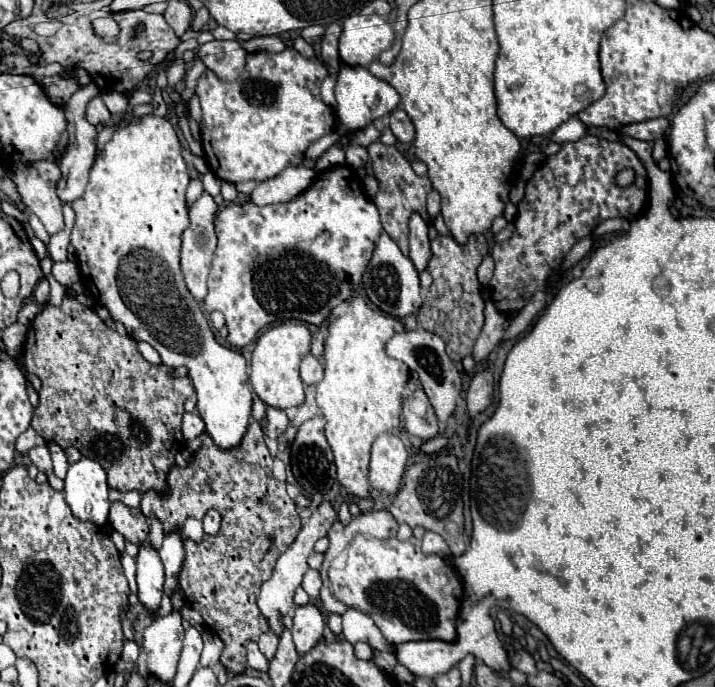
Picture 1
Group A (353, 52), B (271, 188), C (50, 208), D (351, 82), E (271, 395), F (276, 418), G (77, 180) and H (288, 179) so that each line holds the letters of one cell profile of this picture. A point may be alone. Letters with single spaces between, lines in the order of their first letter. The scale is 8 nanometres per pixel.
A
B H
C
D
E
F
G

